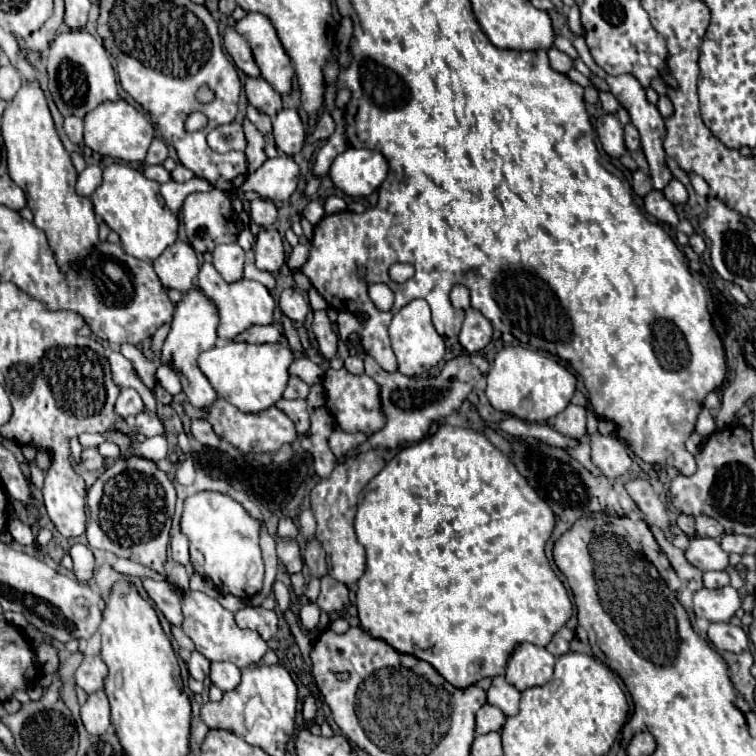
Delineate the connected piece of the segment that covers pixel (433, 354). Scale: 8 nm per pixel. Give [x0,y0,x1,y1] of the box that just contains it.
[389,299,447,377]

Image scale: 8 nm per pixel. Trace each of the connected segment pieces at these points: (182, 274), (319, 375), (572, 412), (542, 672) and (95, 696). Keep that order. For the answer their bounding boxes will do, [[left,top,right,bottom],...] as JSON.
[[153,241,199,293],[289,357,323,385],[553,405,587,439],[505,643,555,691],[81,689,109,735]]

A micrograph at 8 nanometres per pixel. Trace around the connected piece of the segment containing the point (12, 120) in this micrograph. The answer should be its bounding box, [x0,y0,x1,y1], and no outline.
[1,81,99,269]

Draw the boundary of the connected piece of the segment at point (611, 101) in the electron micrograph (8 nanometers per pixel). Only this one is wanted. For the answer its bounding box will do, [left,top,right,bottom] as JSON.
[599,91,619,114]

